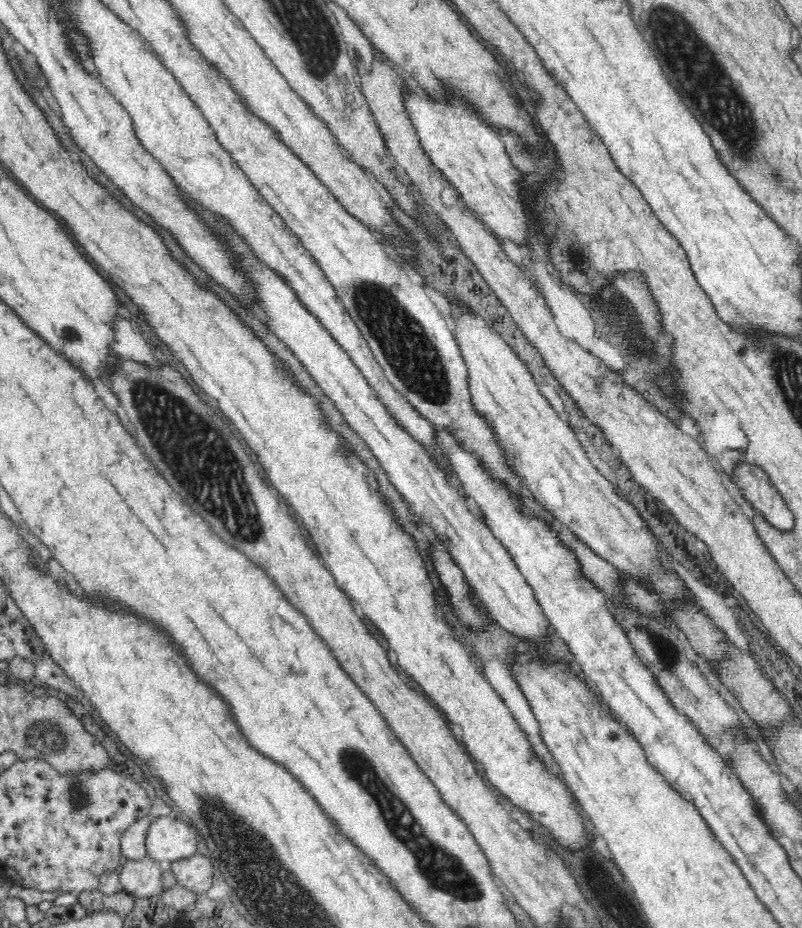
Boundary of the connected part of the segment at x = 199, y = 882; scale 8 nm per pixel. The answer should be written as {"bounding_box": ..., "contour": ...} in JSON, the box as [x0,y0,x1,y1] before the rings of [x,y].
{"bounding_box":[166,853,213,894],"contour":[[[197,853],[191,858],[174,861],[166,865],[174,873],[177,884],[188,888],[195,894],[207,893],[213,884],[212,862]]]}

